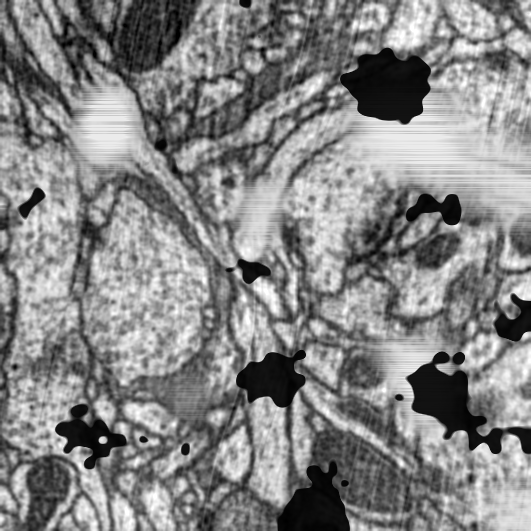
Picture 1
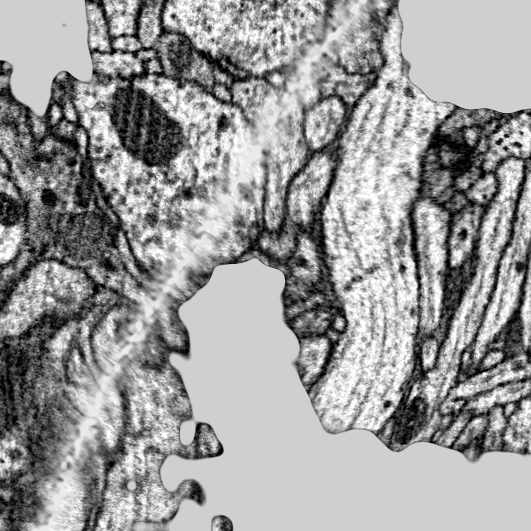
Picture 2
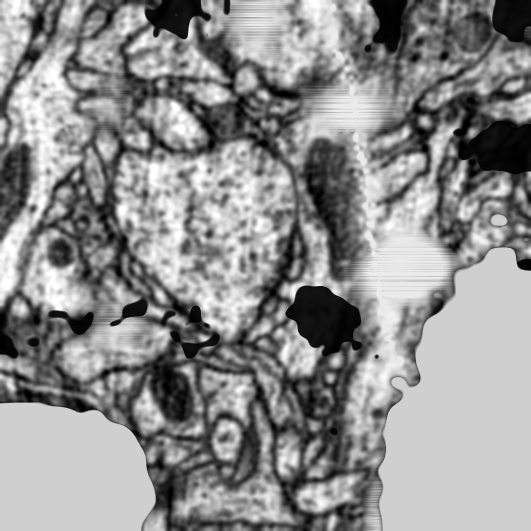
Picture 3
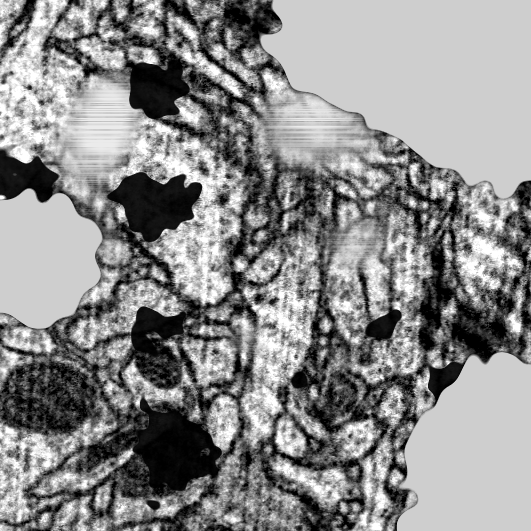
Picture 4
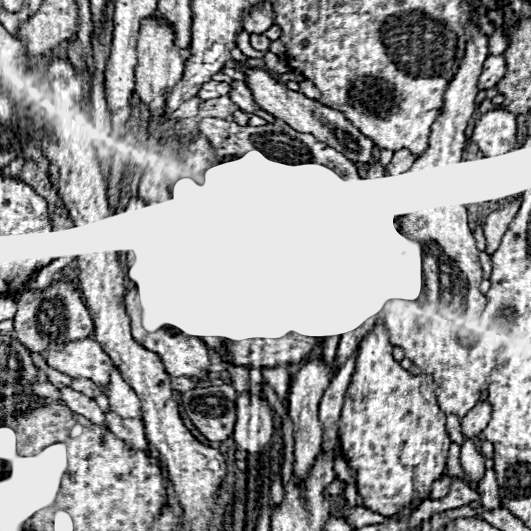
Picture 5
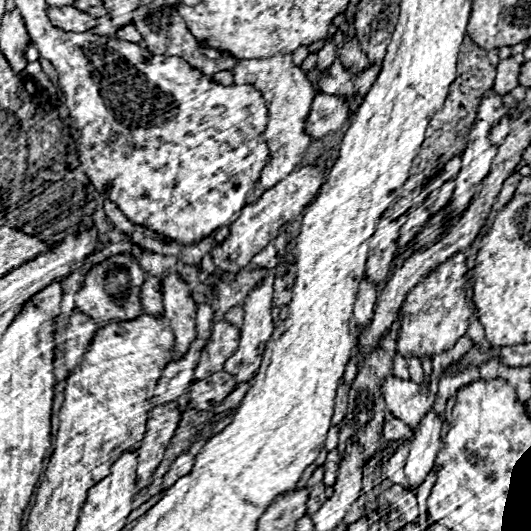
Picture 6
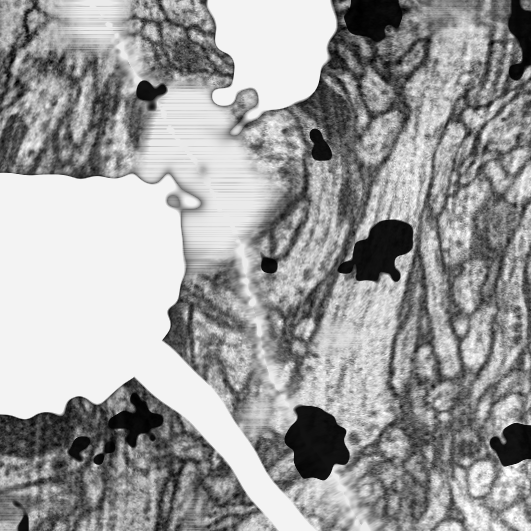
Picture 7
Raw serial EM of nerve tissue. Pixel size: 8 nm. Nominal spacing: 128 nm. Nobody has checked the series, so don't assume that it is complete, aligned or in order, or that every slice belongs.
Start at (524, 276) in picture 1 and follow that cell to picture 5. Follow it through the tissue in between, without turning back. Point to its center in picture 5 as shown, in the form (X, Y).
(82, 360)

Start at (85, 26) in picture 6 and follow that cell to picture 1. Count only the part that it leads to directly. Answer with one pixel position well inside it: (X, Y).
(311, 136)

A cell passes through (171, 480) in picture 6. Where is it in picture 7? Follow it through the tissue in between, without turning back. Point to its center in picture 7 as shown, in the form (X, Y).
(281, 469)

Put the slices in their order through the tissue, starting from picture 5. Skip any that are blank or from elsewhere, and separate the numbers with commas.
5, 1, 4, 3, 7, 2, 6

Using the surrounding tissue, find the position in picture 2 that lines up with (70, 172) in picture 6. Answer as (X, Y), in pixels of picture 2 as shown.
(88, 199)

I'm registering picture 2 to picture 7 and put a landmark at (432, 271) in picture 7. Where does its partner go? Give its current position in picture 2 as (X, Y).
(442, 282)

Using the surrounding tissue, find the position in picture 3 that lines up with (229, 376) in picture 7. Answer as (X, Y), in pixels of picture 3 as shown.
(238, 408)

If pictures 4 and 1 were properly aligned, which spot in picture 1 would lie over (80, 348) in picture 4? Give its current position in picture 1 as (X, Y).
(446, 347)

